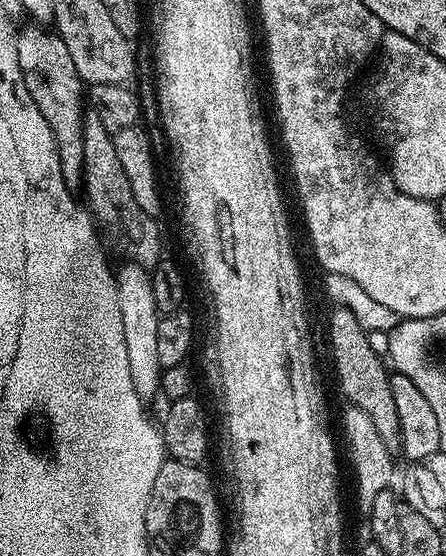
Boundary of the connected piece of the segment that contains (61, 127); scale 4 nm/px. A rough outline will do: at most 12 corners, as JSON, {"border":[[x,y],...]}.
{"border":[[55,30],[16,32],[18,65],[54,133],[62,177],[84,177],[86,87]]}

